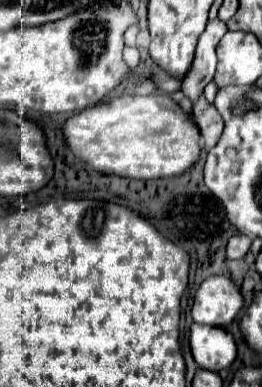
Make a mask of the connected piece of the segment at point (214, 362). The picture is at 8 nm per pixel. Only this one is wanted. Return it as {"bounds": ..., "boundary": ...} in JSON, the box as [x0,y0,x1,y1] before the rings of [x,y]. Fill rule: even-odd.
{"bounds":[189,323,237,371],"boundary":[[[193,323],[189,333],[189,345],[195,363],[201,369],[209,369],[209,371],[221,371],[229,367],[237,355],[233,337],[225,329],[211,325]]]}

